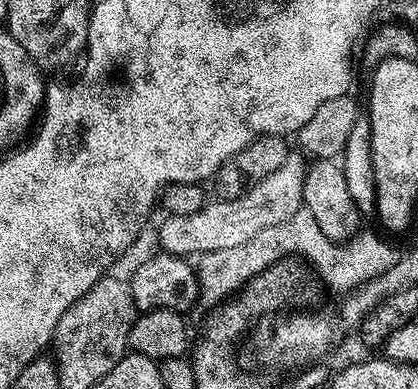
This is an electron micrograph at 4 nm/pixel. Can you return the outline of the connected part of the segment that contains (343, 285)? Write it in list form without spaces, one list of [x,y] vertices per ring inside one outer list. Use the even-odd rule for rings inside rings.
[[[306,209],[294,211],[285,221],[269,225],[269,229],[261,229],[261,233],[245,241],[245,245],[237,245],[237,249],[202,252],[197,259],[198,306],[204,307],[204,312],[207,313],[214,311],[220,303],[236,294],[266,267],[279,262],[281,257],[302,257],[309,267],[311,262],[312,269],[323,278],[325,286],[332,287],[333,290],[339,291],[338,293],[349,292],[354,287],[361,286],[368,277],[385,273],[385,269],[393,269],[397,251],[382,239],[384,238],[382,234],[379,235],[363,229],[349,240],[334,243],[325,237],[325,233],[321,233],[321,229],[317,229],[317,221],[313,221],[313,217]]]

